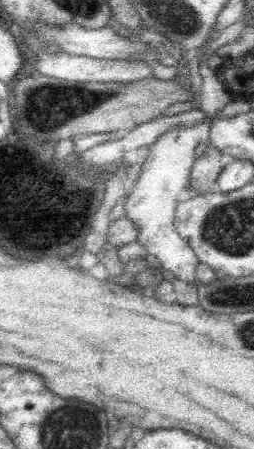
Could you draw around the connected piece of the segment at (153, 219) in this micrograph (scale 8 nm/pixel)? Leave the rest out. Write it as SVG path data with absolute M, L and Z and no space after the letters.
M178 121L161 135L158 135L156 140L148 145L149 153L145 164L142 166L141 178L137 180L137 186L133 188L133 194L131 194L131 198L126 204L126 215L136 220L136 223L140 224L140 227L144 230L141 231L137 241L146 247L148 254L153 254L163 264L163 270L169 270L171 274L187 283L195 280L195 268L199 261L188 242L181 238L181 235L176 231L176 225L174 224L176 204L180 193L184 190L187 182L191 180L192 166L196 162L195 149L199 144L209 145L209 141L210 132L207 130L207 126L201 123L190 122L189 125L185 125L185 123Z

